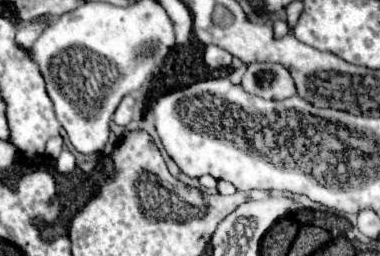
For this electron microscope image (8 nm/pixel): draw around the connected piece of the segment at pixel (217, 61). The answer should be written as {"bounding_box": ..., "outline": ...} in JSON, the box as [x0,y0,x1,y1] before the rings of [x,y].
{"bounding_box":[204,46,232,68],"outline":[[[208,46],[206,52],[204,52],[204,62],[210,66],[210,68],[226,68],[230,66],[232,62],[232,54],[224,48],[218,48],[218,46]]]}

